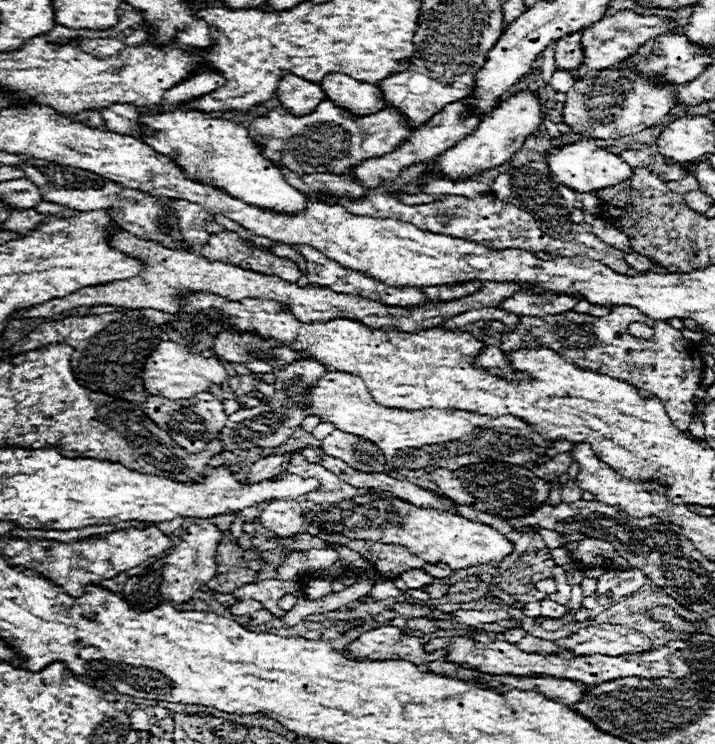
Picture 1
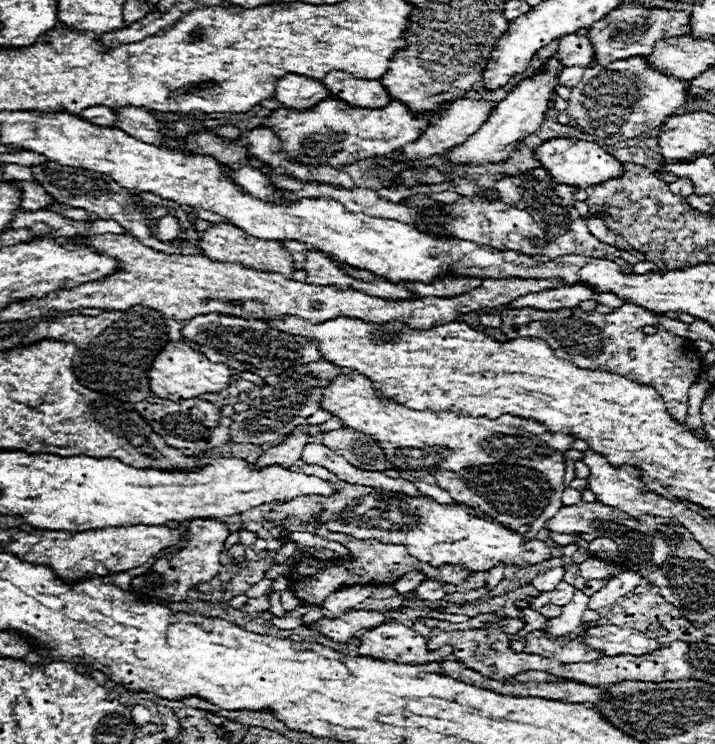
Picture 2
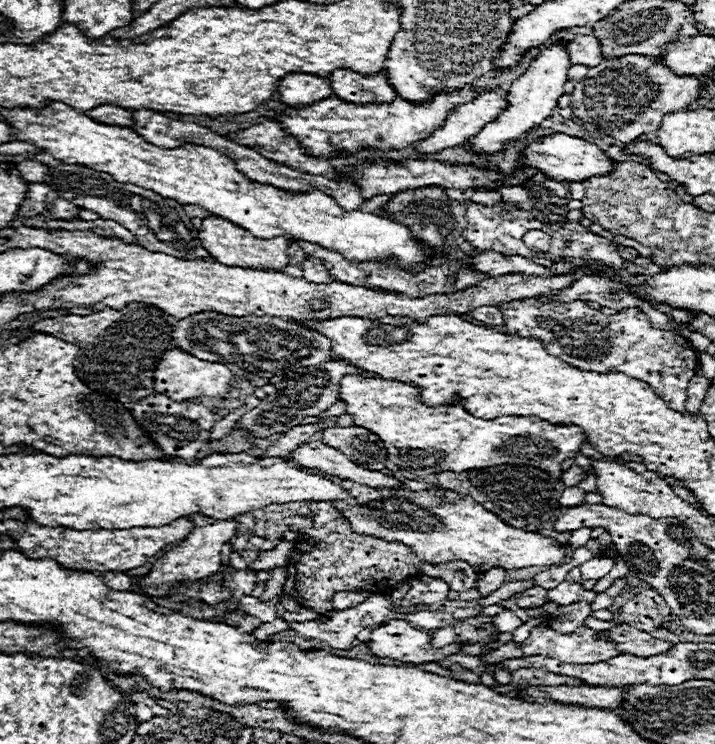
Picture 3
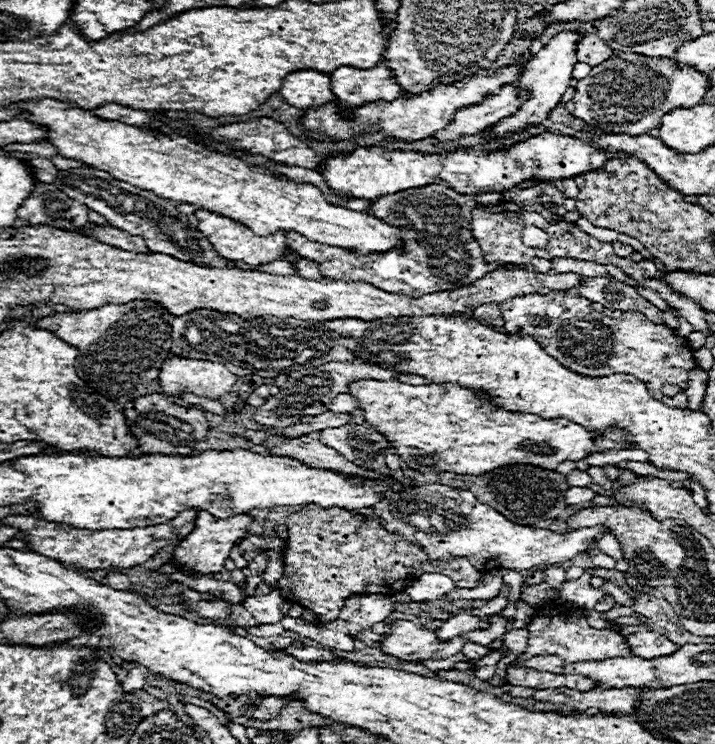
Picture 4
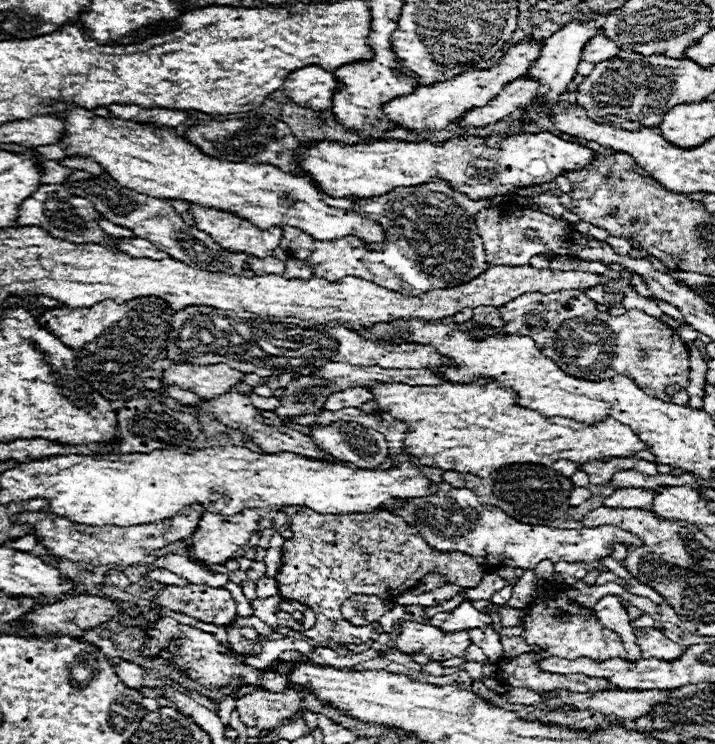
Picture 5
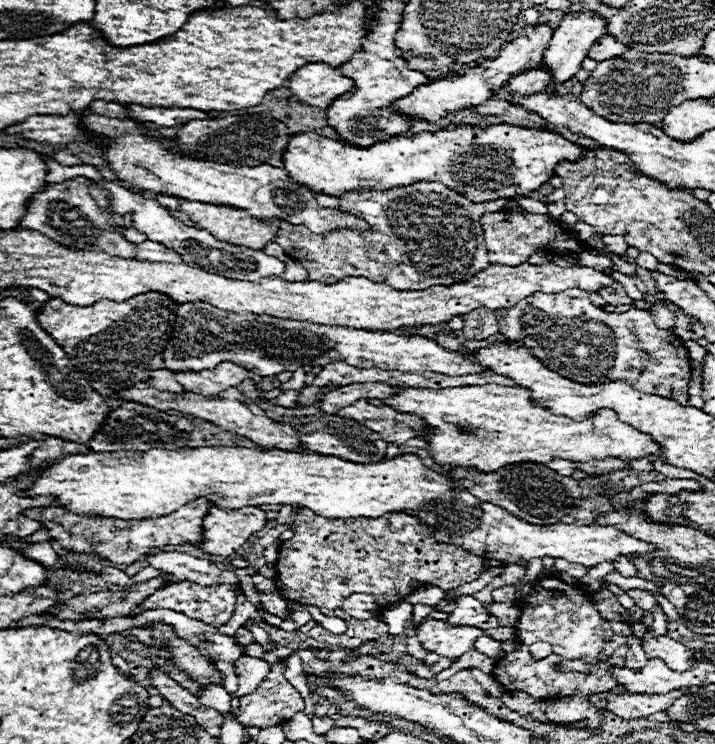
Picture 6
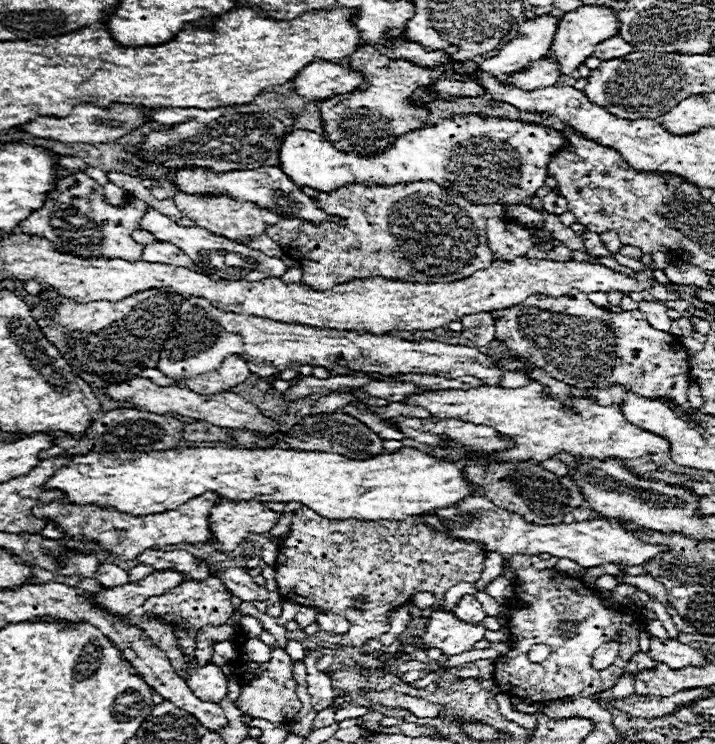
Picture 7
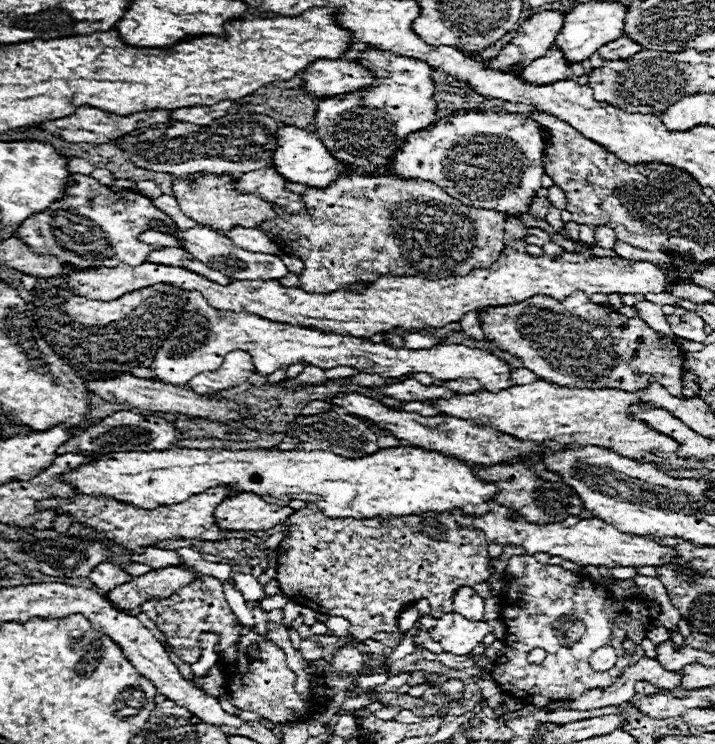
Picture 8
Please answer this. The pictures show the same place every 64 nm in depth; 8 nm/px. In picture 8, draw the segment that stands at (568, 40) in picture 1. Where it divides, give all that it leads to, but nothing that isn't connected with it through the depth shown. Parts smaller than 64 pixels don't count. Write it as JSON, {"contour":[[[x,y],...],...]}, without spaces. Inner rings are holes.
{"contour":[[[622,36],[622,38],[614,40],[614,42],[608,42],[608,44],[604,44],[604,46],[598,48],[598,52],[600,52],[600,56],[604,60],[612,60],[612,58],[632,58],[632,54],[636,54],[640,50],[644,50],[644,48],[638,42],[632,42],[626,36]]]}

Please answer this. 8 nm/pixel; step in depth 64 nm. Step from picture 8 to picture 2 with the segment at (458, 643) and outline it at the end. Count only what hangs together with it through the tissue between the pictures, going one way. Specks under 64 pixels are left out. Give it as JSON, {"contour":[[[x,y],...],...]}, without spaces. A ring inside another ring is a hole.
{"contour":[[[386,622],[368,630],[360,640],[360,654],[392,662],[408,664],[428,664],[444,662],[452,654],[452,646],[442,646],[438,650],[426,648],[426,638],[406,628],[400,622]]]}

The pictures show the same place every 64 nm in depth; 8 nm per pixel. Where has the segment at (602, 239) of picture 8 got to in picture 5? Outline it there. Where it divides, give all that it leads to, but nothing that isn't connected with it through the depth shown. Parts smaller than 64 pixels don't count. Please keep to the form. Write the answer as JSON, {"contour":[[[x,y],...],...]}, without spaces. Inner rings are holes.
{"contour":[[[610,236],[610,238],[606,238],[606,242],[608,242],[608,246],[612,246],[612,250],[616,250],[616,254],[620,254],[620,256],[626,256],[626,254],[632,250],[632,246],[630,246],[624,238],[618,238],[618,236]]]}

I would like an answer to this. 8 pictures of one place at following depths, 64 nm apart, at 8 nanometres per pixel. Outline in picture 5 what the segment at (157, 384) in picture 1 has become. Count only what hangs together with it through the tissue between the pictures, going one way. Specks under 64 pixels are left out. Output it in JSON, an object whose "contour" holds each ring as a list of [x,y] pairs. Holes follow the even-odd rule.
{"contour":[[[174,364],[168,370],[164,370],[164,380],[168,384],[176,384],[208,400],[228,392],[232,386],[242,382],[244,376],[246,374],[240,374],[240,370],[232,370],[230,366],[224,364],[212,364],[212,366]]]}

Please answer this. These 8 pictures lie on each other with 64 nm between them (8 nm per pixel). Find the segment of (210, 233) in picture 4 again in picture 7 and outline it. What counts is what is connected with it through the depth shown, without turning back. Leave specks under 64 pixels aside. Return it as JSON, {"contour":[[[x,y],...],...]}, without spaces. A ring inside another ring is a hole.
{"contour":[[[178,188],[174,190],[174,204],[176,208],[194,220],[198,226],[204,226],[206,230],[212,230],[212,234],[220,234],[224,238],[230,238],[234,242],[244,242],[256,234],[262,234],[266,226],[276,224],[278,216],[272,214],[270,210],[258,208],[254,202],[240,202],[222,194],[208,194],[208,196],[194,196],[194,194],[184,194]]]}

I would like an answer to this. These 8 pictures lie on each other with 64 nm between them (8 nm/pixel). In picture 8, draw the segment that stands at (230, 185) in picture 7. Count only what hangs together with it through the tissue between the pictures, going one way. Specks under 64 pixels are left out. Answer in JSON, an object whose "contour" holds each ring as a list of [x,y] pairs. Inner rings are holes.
{"contour":[[[260,168],[254,172],[246,172],[238,178],[238,190],[248,194],[258,194],[266,202],[276,202],[284,206],[288,212],[300,212],[304,210],[304,204],[298,194],[292,194],[284,188],[286,180],[276,174],[272,168]]]}

